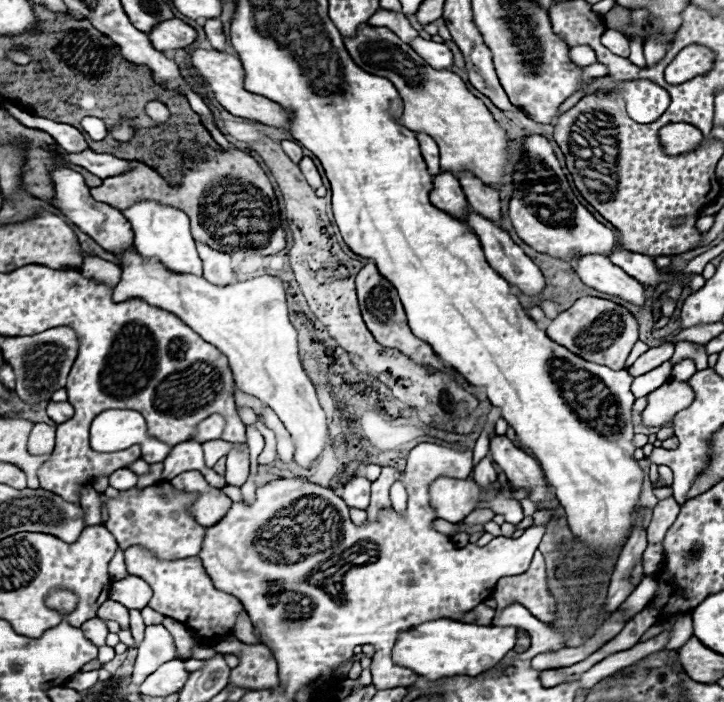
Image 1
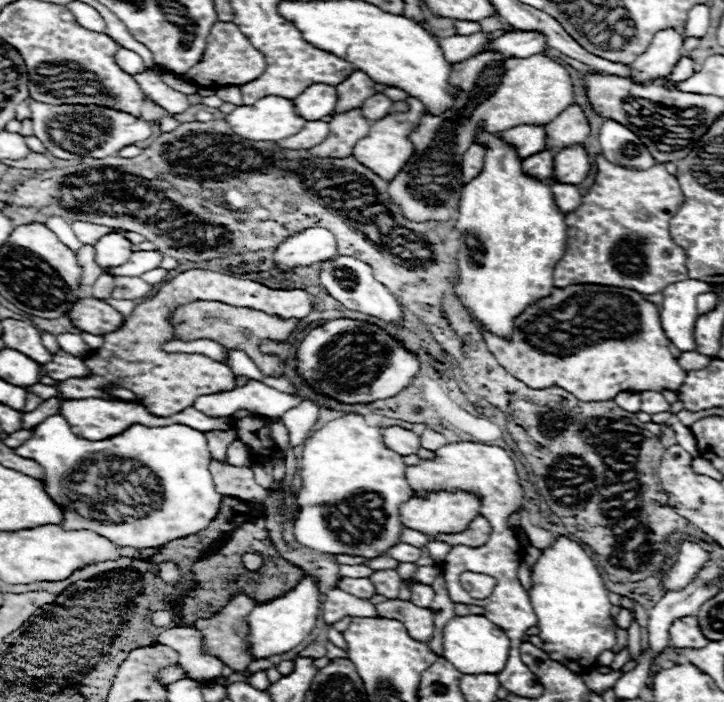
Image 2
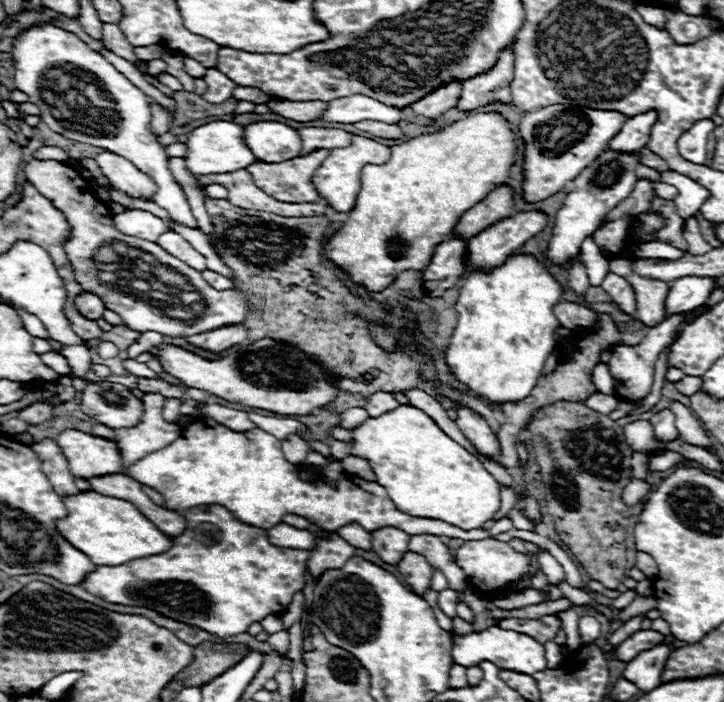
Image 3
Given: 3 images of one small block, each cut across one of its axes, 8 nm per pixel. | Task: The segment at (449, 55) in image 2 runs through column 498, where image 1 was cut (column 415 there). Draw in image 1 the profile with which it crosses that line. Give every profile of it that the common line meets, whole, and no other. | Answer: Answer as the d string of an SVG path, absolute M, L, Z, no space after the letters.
M380 8L380 10L368 20L368 24L370 24L370 26L376 26L376 28L380 28L380 26L390 28L390 30L392 30L394 34L398 34L404 42L410 42L412 38L418 36L418 32L410 26L410 22L406 20L404 14L392 12L392 10L384 10L384 8Z

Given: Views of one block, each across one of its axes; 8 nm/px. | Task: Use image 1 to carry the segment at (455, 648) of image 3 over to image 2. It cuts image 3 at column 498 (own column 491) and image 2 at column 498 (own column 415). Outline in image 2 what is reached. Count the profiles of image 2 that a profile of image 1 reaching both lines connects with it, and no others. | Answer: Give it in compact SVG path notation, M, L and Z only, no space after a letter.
M454 616L442 630L444 658L454 664L454 668L462 674L489 673L496 674L504 668L508 660L510 640L502 628L492 624L486 616Z

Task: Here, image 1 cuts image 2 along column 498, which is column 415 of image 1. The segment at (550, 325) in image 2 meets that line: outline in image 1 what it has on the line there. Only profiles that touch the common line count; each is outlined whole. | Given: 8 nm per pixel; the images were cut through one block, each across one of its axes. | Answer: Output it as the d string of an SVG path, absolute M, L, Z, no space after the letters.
M370 262L366 264L358 276L356 276L356 290L358 290L358 302L360 302L360 310L362 310L362 318L368 326L368 330L372 332L372 336L376 338L376 342L384 344L384 348L396 348L400 352L404 352L410 360L416 360L416 364L424 364L424 366L432 366L436 370L446 372L446 366L436 358L436 354L432 352L432 348L418 340L410 328L408 328L408 320L406 320L406 312L402 308L402 302L398 298L396 288L376 270L376 266Z

